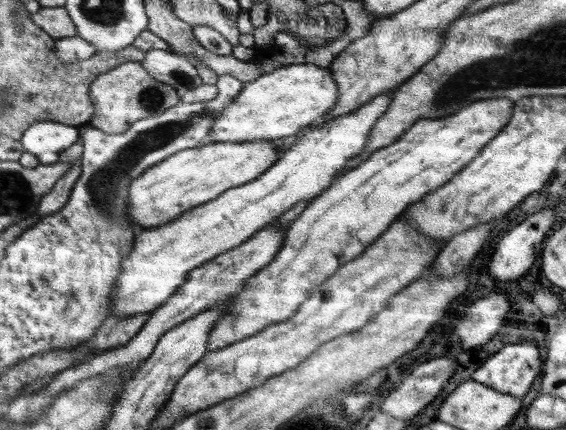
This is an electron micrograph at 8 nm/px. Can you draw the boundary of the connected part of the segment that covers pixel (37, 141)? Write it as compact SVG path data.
M46 121L29 128L19 140L25 152L34 155L40 165L58 163L61 153L72 148L80 137L79 129Z

